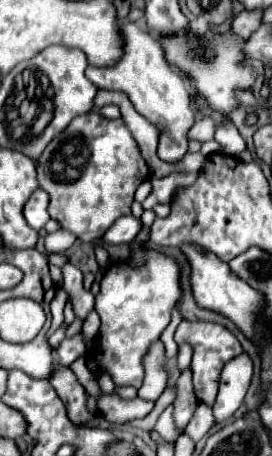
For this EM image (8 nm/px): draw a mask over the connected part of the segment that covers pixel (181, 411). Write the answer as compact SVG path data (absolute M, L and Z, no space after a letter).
M187 368L187 370L181 372L181 376L179 376L179 380L177 380L177 398L175 398L175 402L173 402L173 406L175 406L175 414L173 414L173 416L175 416L175 424L177 424L181 430L189 424L189 420L191 420L191 416L193 416L197 404L199 404L199 400L197 400L195 392L193 392L191 370Z

